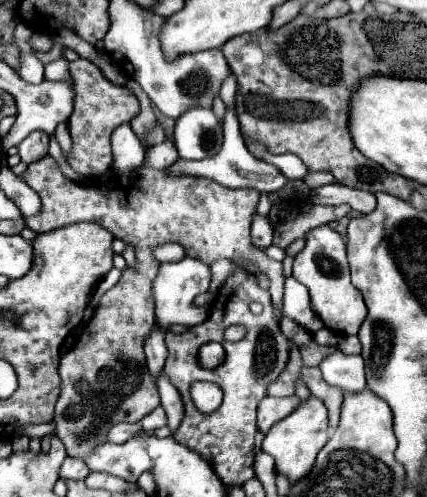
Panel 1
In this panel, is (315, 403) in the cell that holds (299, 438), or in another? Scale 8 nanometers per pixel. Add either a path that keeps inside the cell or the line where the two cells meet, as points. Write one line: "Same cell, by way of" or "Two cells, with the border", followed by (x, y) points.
Same cell, by way of (304, 426)

